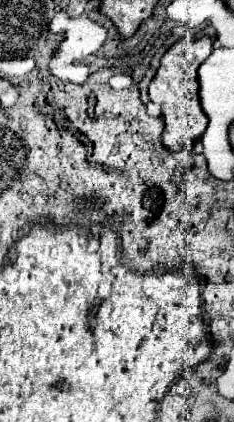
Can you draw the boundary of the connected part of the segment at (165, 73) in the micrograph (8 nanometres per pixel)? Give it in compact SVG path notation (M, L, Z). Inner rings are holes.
M202 37L196 43L190 43L188 49L184 43L174 43L160 59L160 67L154 79L150 81L148 95L150 101L158 103L162 109L162 117L166 125L162 141L170 151L178 151L182 147L194 145L194 141L206 131L208 119L200 107L200 83L196 79L196 71L200 63L204 63L204 59L208 59L208 55L212 53L212 45L214 45L212 37Z

